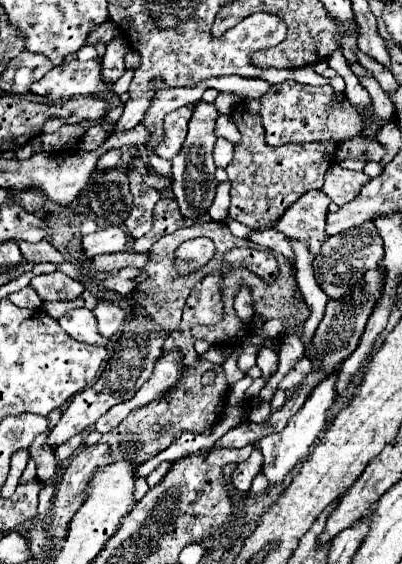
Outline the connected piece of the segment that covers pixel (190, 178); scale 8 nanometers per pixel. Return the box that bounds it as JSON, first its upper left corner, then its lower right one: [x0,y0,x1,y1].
[172,102,218,218]

